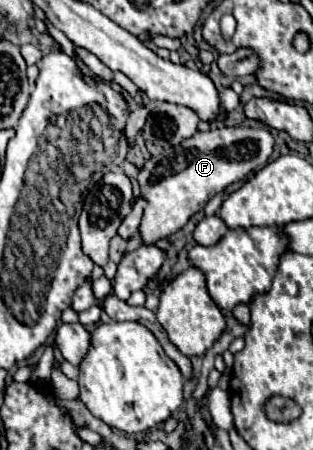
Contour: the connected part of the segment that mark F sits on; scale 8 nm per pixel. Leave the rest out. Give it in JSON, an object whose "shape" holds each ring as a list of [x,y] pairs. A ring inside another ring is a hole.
{"shape":[[[219,124],[207,132],[197,132],[193,138],[183,140],[169,154],[149,158],[139,170],[137,182],[141,198],[147,202],[139,232],[145,244],[155,244],[177,230],[187,220],[205,208],[205,204],[229,184],[245,180],[249,172],[261,170],[275,148],[275,136],[265,126],[225,126]]]}

